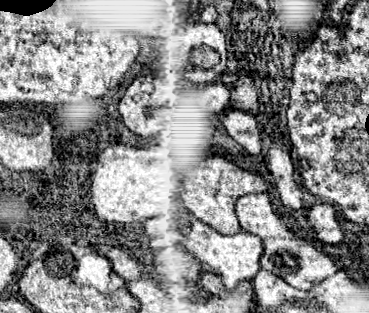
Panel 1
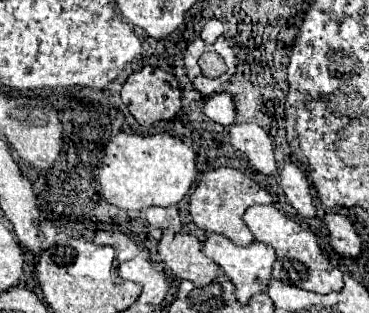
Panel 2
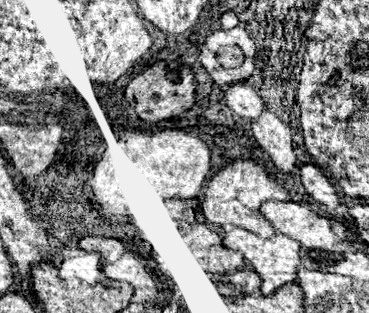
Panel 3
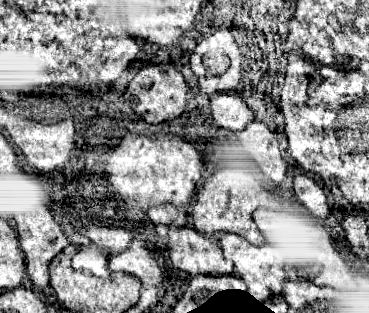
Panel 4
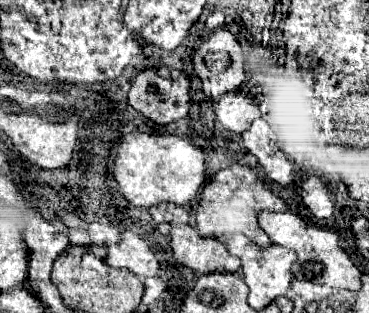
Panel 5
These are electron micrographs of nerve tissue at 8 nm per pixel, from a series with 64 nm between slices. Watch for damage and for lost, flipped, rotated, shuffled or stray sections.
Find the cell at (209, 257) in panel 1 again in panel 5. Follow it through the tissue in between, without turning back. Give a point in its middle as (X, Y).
(268, 271)

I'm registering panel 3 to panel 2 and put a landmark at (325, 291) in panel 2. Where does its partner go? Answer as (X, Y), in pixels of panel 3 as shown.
(350, 278)

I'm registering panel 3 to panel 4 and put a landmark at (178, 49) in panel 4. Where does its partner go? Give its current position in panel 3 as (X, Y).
(192, 42)

